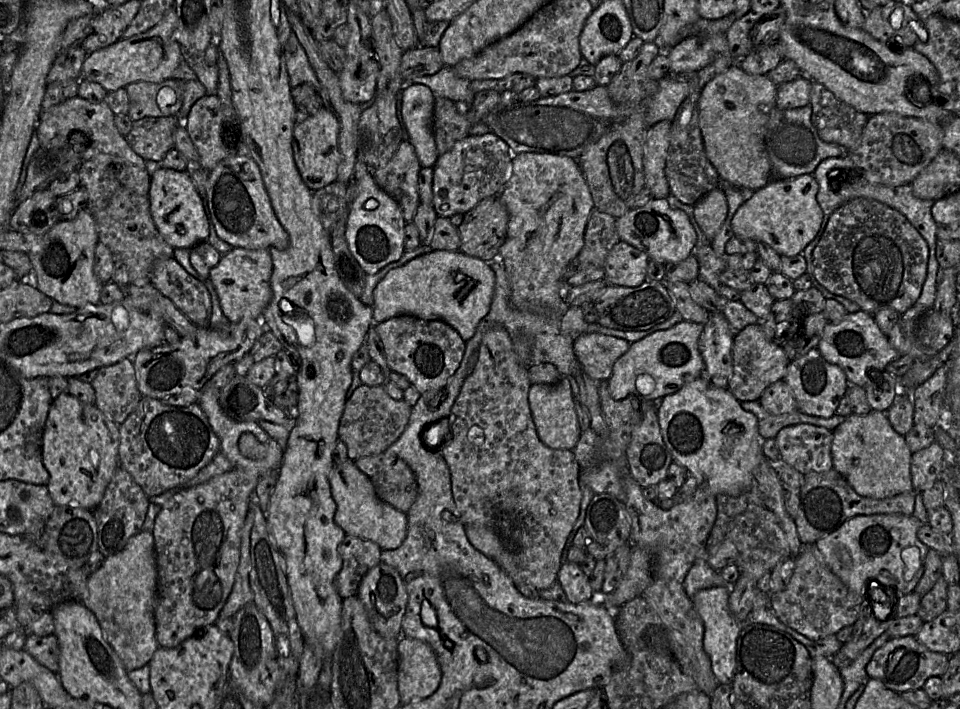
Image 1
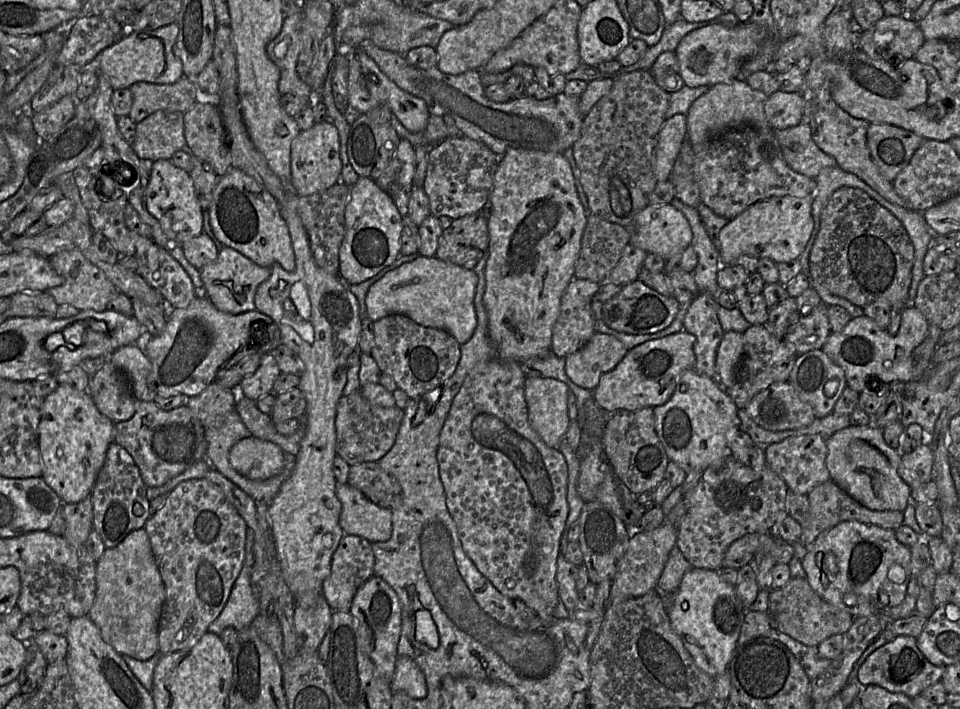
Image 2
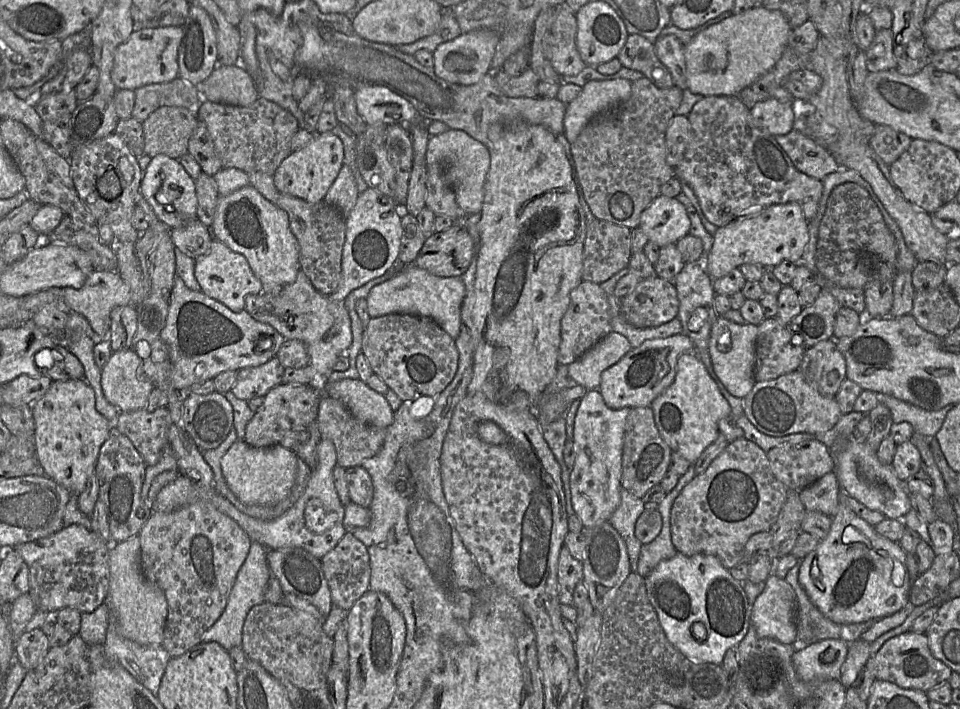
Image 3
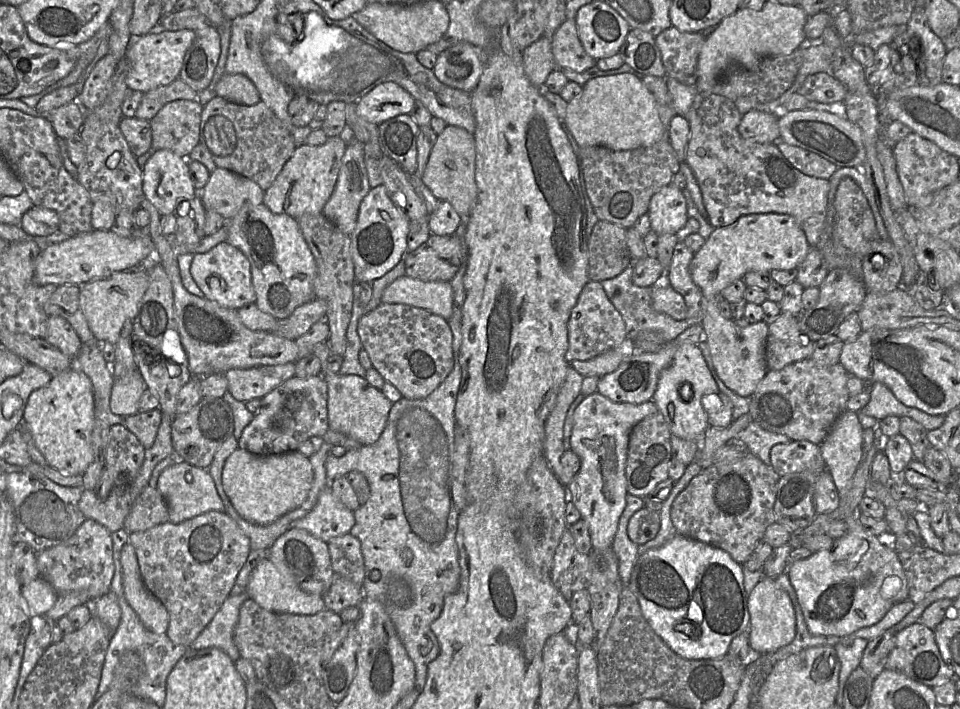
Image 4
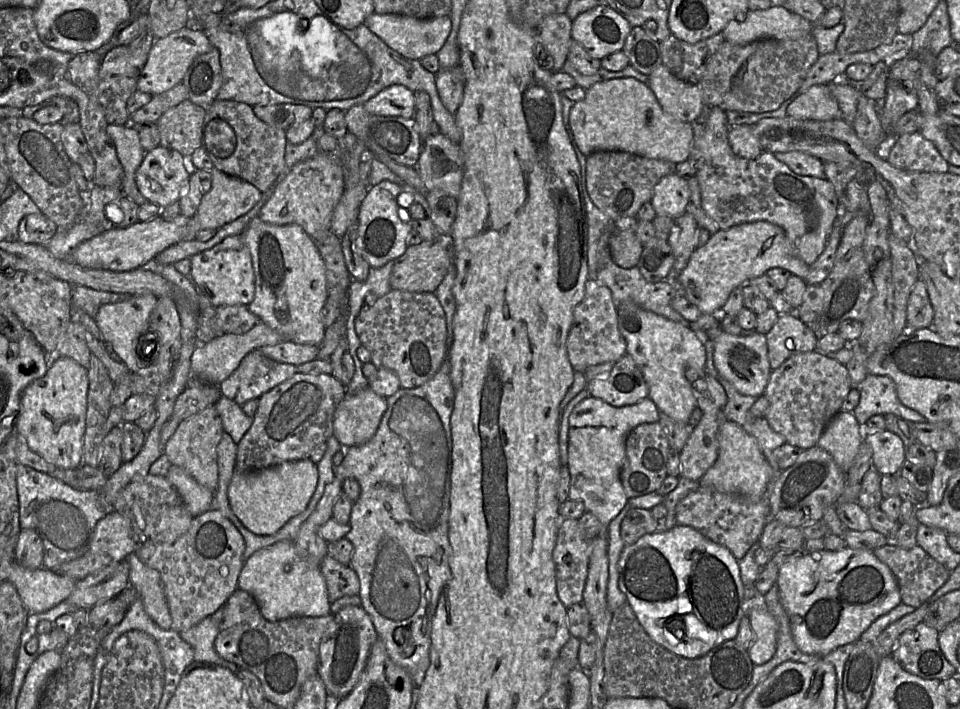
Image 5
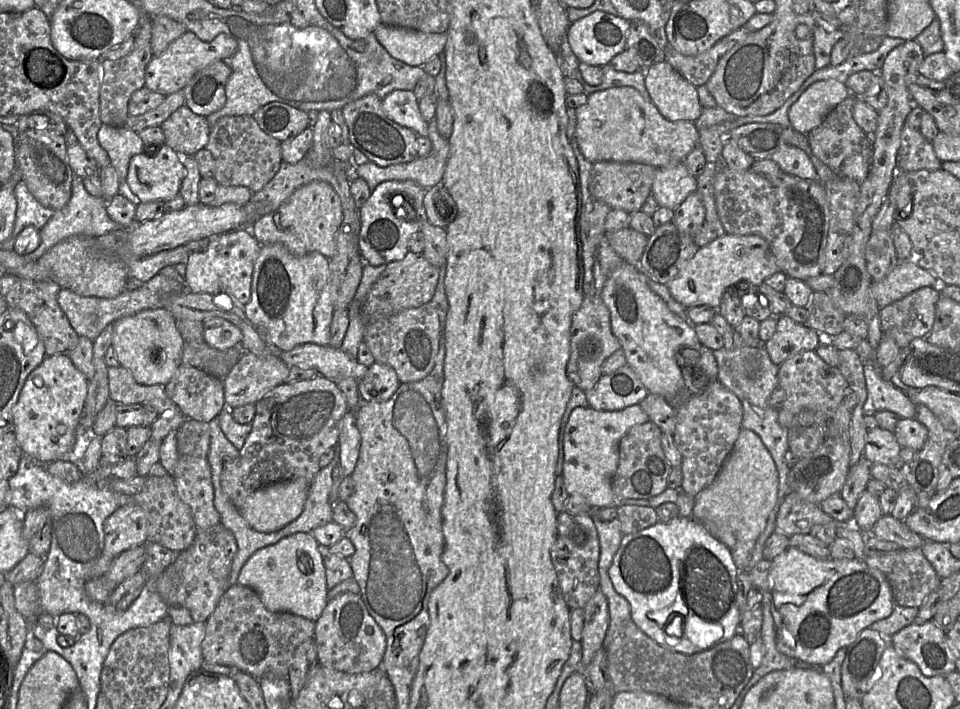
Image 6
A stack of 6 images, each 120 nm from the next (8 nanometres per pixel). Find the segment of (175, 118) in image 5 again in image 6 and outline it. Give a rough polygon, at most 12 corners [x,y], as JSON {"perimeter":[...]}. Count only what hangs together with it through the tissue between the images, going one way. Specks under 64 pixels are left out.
{"perimeter":[[185,104],[161,125],[180,156],[205,148],[210,127]]}

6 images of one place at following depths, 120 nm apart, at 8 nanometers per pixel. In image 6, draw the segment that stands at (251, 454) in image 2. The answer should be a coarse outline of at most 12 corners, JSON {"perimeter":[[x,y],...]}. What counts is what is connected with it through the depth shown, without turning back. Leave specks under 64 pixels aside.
{"perimeter":[[301,477],[263,486],[238,511],[254,530],[276,532],[301,515]]}

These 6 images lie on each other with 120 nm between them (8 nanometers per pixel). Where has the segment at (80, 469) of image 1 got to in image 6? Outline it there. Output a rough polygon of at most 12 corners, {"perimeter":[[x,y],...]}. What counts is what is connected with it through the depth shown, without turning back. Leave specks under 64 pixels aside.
{"perimeter":[[46,356],[12,408],[25,456],[67,460],[88,379]]}

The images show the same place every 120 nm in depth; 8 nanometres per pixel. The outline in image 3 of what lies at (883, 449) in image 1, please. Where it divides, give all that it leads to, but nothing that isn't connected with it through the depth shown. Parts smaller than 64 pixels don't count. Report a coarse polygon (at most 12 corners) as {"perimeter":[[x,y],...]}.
{"perimeter":[[850,437],[835,455],[841,491],[904,522],[909,493],[892,465]]}

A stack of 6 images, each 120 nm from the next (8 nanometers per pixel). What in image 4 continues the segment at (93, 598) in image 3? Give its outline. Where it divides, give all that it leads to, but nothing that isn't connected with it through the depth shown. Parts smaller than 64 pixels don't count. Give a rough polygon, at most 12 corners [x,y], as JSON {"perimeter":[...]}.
{"perimeter":[[86,519],[38,552],[58,594],[91,602],[111,590],[111,532]]}

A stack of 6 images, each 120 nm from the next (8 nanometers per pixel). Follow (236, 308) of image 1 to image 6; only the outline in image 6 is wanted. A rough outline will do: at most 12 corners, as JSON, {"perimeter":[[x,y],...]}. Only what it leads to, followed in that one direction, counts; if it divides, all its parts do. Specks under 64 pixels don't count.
{"perimeter":[[249,228],[209,238],[190,253],[186,289],[251,299],[262,245]]}

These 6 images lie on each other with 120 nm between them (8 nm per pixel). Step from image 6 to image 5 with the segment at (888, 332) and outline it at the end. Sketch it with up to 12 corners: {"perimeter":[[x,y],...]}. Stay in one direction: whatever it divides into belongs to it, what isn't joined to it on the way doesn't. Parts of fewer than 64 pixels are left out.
{"perimeter":[[918,277],[907,302],[907,328],[933,324],[926,283]]}

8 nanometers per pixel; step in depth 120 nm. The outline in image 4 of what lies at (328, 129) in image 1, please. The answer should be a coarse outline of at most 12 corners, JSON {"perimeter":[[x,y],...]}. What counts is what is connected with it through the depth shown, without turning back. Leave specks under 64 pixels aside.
{"perimeter":[[302,144],[264,191],[263,204],[295,219],[321,214],[347,144]]}

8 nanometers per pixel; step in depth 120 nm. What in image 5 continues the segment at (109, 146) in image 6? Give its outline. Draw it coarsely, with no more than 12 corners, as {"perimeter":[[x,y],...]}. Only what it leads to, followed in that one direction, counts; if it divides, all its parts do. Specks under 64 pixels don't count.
{"perimeter":[[108,124],[123,167],[123,195],[138,206],[147,202],[135,173],[146,151],[129,124]]}

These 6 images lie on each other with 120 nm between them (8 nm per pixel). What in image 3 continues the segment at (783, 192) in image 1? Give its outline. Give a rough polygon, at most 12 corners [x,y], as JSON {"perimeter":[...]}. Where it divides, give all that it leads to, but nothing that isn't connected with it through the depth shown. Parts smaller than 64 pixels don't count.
{"perimeter":[[773,204],[713,235],[705,271],[799,263],[809,223]]}

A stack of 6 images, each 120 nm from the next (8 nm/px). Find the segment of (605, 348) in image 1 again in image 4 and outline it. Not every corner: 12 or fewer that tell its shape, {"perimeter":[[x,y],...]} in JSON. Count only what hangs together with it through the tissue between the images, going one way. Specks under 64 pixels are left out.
{"perimeter":[[633,340],[592,359],[570,362],[583,377],[602,377],[635,353]]}

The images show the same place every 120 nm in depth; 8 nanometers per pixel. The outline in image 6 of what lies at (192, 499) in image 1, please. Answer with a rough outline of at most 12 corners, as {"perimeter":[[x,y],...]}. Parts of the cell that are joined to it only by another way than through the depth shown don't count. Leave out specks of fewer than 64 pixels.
{"perimeter":[[221,523],[199,531],[159,576],[168,607],[205,623],[236,552]]}

